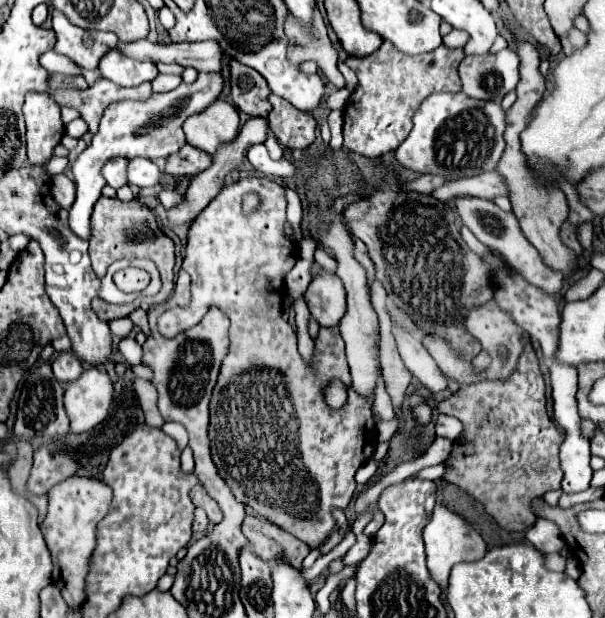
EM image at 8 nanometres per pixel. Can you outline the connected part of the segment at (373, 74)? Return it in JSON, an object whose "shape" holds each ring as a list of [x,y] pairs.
{"shape":[[[382,43],[380,49],[366,57],[348,57],[346,65],[356,73],[358,85],[354,93],[350,95],[346,107],[344,107],[344,149],[354,151],[364,157],[380,157],[384,153],[396,151],[400,141],[404,141],[412,129],[412,115],[420,107],[420,103],[436,91],[462,91],[462,83],[458,77],[458,63],[464,57],[464,49],[448,49],[446,45],[440,45],[438,49],[422,55],[404,55],[400,53],[392,43]]]}

